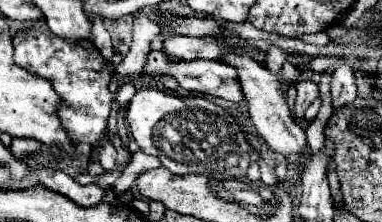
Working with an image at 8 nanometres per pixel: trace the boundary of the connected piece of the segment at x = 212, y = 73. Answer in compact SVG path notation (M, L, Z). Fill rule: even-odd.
M150 51L148 57L146 57L146 63L144 63L144 71L142 71L142 79L146 85L152 85L152 83L158 83L158 73L164 73L164 75L170 75L178 81L178 85L186 91L196 91L196 93L202 93L202 95L210 95L210 97L220 97L224 101L232 101L232 103L238 103L242 101L242 91L240 91L240 85L238 85L238 75L236 71L222 63L222 61L210 61L210 59L194 59L194 61L172 61L170 57L164 55L164 51Z

